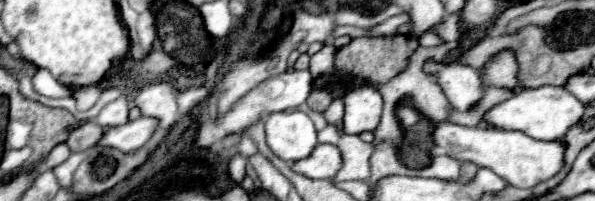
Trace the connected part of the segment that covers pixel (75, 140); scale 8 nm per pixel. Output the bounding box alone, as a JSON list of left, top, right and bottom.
[66,122,104,152]

